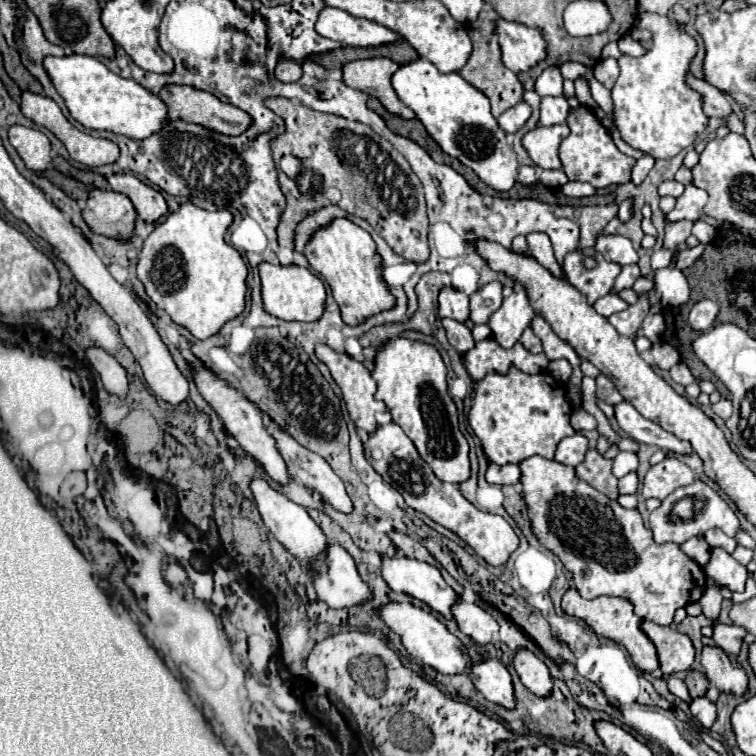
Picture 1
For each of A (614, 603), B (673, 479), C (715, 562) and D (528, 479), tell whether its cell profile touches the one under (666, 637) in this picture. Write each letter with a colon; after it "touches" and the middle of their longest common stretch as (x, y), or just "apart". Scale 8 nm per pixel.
A: touches (653, 644)
B: apart
C: apart
D: touches (657, 623)

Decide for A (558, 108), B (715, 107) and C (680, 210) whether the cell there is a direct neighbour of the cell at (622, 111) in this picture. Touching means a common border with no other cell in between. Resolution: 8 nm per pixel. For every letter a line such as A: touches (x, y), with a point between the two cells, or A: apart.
A: apart
B: touches (697, 92)
C: apart

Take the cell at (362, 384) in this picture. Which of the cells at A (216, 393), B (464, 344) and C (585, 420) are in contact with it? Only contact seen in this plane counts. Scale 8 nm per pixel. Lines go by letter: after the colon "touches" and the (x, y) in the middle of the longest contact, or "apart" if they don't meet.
A: apart
B: apart
C: apart

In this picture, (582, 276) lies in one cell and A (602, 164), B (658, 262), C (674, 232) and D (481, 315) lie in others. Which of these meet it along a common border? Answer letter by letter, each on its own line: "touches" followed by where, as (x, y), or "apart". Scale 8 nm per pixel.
A: apart
B: apart
C: apart
D: apart

